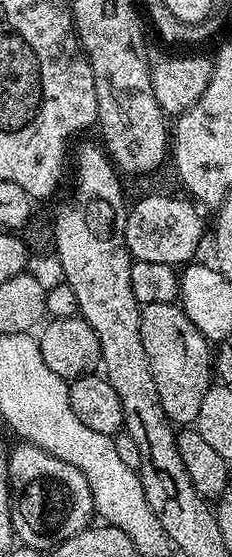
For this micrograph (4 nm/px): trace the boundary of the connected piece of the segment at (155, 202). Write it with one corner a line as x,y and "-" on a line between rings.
150,195
129,208
125,223
125,243
133,260
180,267
195,258
194,253
202,239
202,219
197,211
199,208
189,198
186,199

